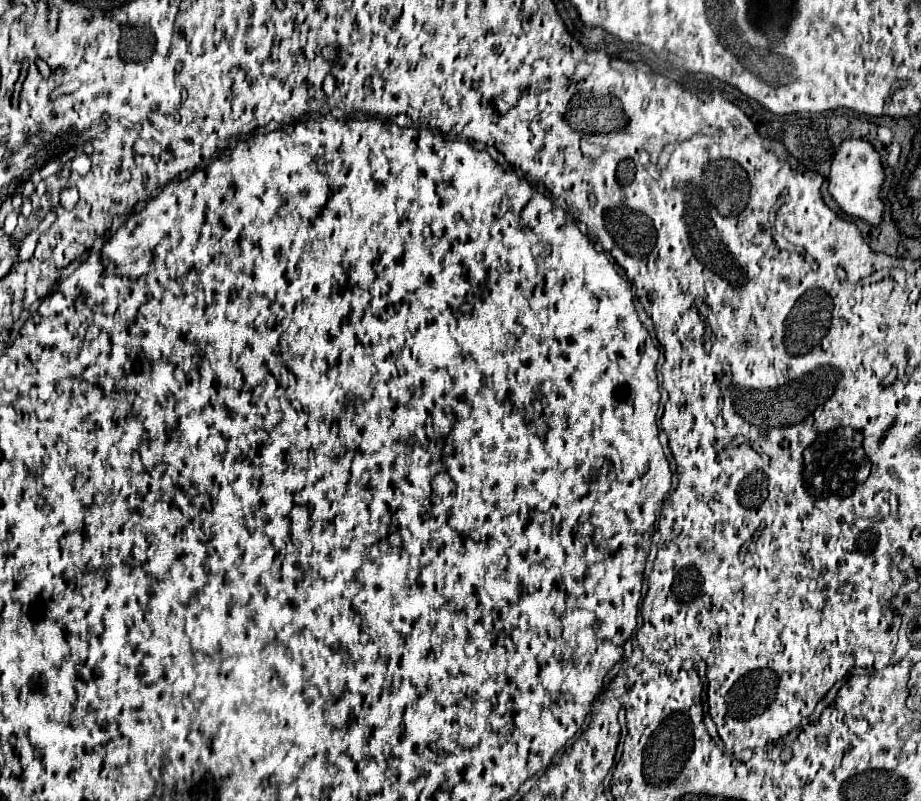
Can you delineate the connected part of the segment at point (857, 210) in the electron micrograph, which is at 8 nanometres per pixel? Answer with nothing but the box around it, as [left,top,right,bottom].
[828,139,884,225]

